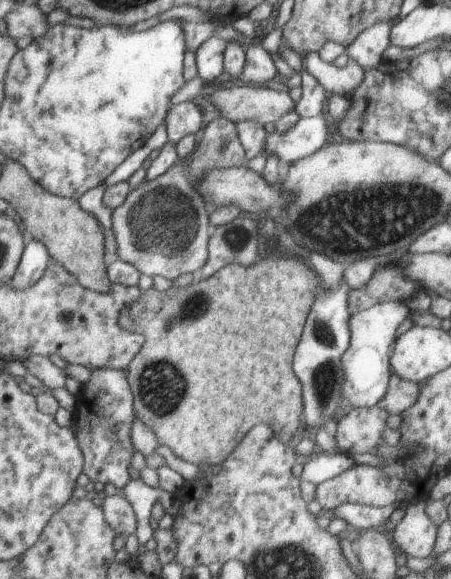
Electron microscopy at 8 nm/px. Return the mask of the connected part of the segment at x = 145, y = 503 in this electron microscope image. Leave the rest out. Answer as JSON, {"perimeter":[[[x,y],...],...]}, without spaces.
{"perimeter":[[[141,478],[131,479],[126,487],[122,488],[122,495],[128,500],[136,514],[136,539],[143,547],[155,535],[150,526],[150,516],[153,513],[154,504],[158,500],[159,488],[146,485]]]}

